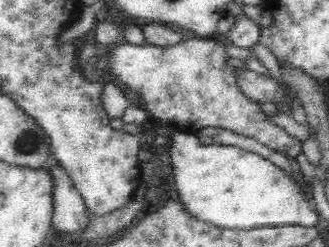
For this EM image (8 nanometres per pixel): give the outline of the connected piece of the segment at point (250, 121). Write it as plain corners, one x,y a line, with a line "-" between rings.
190,37
169,47
135,45
120,41
110,49
109,64
104,73
133,93
139,93
143,107
159,121
171,122
178,128
194,131
204,127
221,127
254,137
269,149
296,157
302,140
289,136
283,128
271,123
256,101
241,93
235,82
233,67
227,65
225,45
210,38

